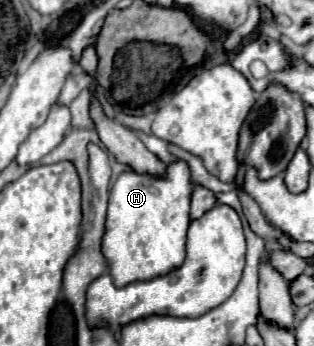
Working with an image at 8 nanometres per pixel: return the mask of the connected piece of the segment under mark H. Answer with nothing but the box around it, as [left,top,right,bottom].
[102,160,190,286]

